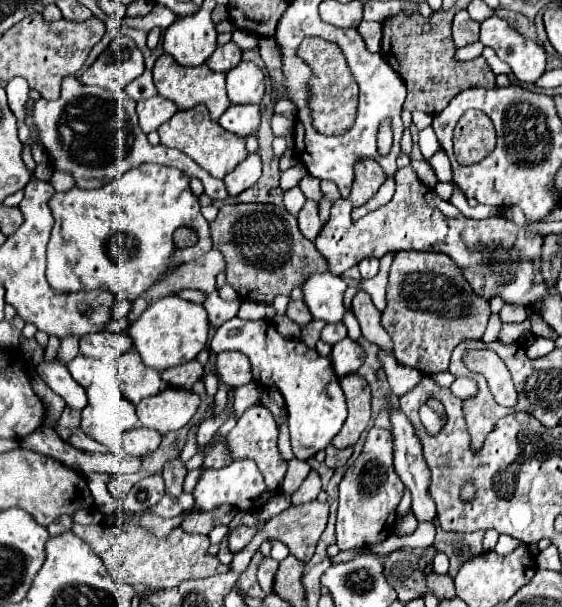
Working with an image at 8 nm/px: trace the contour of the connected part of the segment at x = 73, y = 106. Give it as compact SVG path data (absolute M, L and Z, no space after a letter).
M73 76L65 78L59 100L47 102L41 98L33 106L33 118L39 126L39 136L49 154L49 162L53 158L55 168L73 174L77 186L87 190L97 188L97 184L107 184L113 180L113 176L123 176L129 168L137 168L145 162L169 164L191 178L199 178L203 182L205 194L211 200L225 200L227 196L223 180L211 178L189 156L181 154L181 150L165 148L161 144L151 146L147 142L147 136L137 124L135 104L137 102L125 92L103 92L101 88L81 84Z

